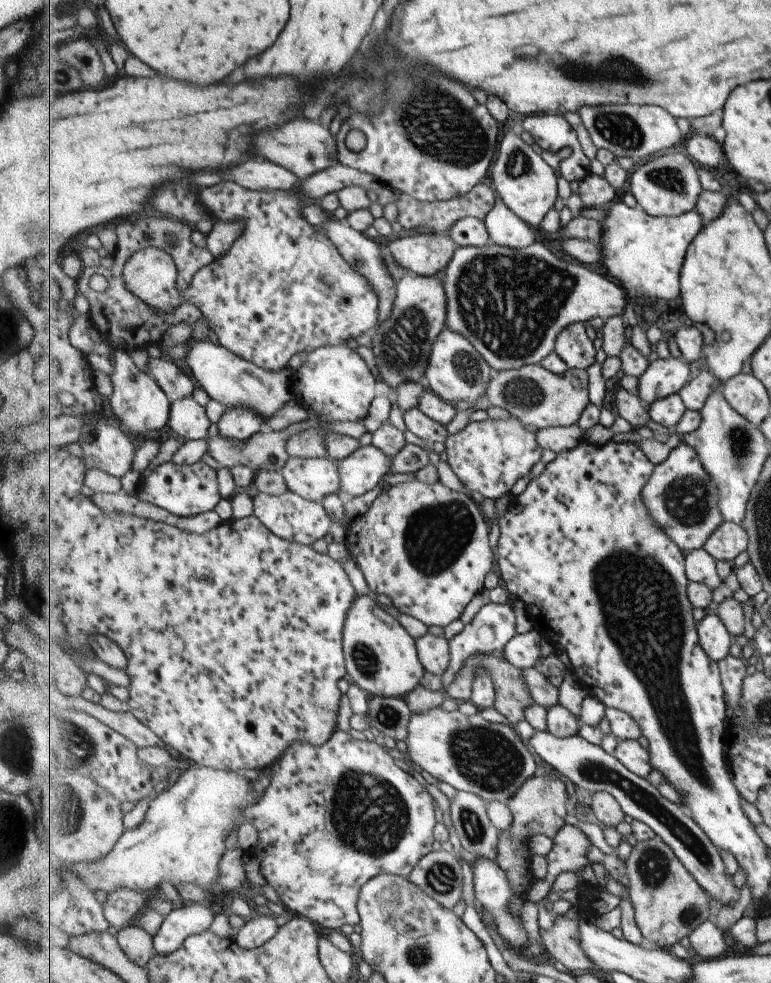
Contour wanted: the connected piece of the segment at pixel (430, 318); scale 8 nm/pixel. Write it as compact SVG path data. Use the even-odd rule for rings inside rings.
M406 273L398 282L398 297L392 318L379 324L370 334L371 348L382 381L397 394L400 384L425 381L433 345L448 324L448 298L444 281L435 276L424 277Z

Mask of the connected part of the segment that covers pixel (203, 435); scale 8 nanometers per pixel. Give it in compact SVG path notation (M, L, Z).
M193 397L175 401L171 407L169 428L189 441L207 439L211 419L204 406Z

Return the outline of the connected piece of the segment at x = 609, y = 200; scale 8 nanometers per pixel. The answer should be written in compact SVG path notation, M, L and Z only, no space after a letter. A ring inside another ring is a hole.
M591 172L579 182L579 196L583 207L604 208L613 203L617 192L609 181L603 176Z

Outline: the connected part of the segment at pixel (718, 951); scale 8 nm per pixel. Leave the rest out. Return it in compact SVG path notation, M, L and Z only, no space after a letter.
M713 919L698 926L690 934L689 940L697 954L707 961L723 956L727 950L725 934L719 926L715 925Z

